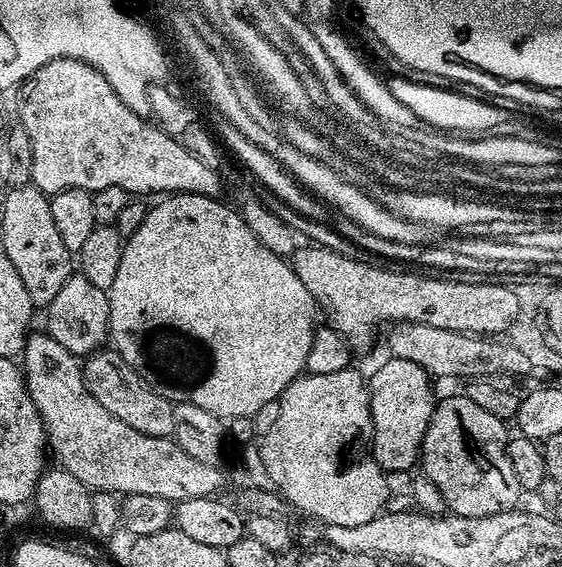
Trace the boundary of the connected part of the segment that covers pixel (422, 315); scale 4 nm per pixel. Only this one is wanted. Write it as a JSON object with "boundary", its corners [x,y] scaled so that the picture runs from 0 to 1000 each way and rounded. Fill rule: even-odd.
{"boundary":[[[546,429],[539,434],[537,439],[528,439],[521,446],[520,451],[520,466],[523,476],[527,478],[527,485],[534,492],[534,499],[541,499],[541,506],[548,506],[548,513],[555,519],[560,527],[560,533],[569,540],[571,550],[573,545],[577,550],[587,557],[585,571],[598,582],[605,593],[616,600],[616,607],[623,610],[625,617],[632,624],[637,623],[651,623],[658,614],[665,608],[665,586],[671,584],[673,573],[680,573],[685,566],[689,570],[703,570],[715,566],[731,566],[733,570],[744,571],[765,571],[769,577],[790,578],[797,584],[804,586],[819,586],[829,589],[845,589],[845,591],[893,591],[890,587],[897,586],[900,578],[906,577],[907,571],[913,570],[915,564],[922,559],[922,543],[925,543],[925,533],[922,529],[922,519],[911,508],[906,510],[906,501],[900,499],[874,499],[865,492],[815,492],[822,496],[792,496],[792,487],[786,485],[758,485],[765,489],[749,489],[749,480],[744,478],[730,478],[737,481],[706,481],[706,473],[701,471],[687,471],[694,474],[680,474],[681,469],[678,466],[658,467],[648,457],[619,457],[612,450],[598,450],[598,443],[591,443],[589,439],[578,439],[577,436],[569,436],[568,432],[557,429]]]}

